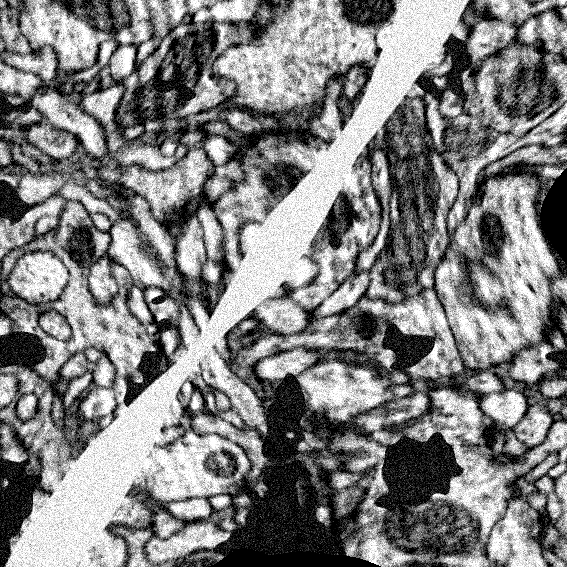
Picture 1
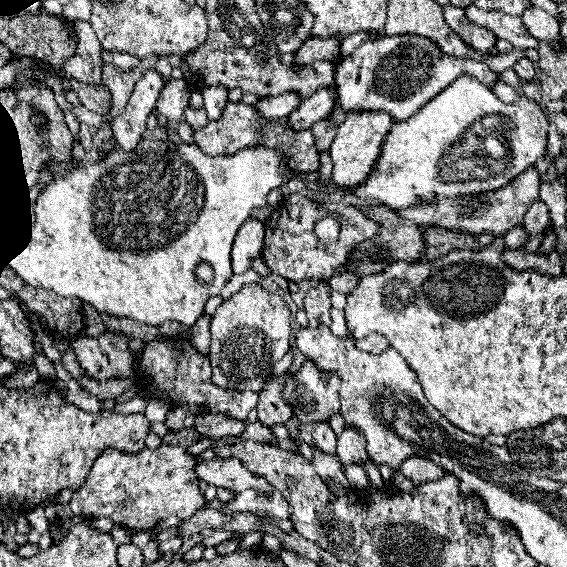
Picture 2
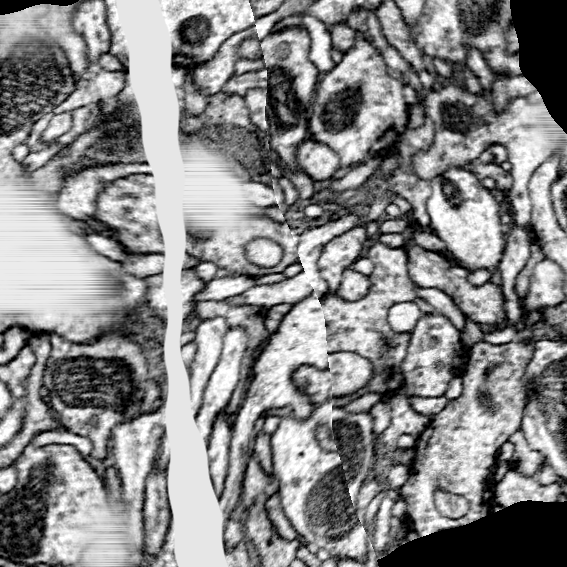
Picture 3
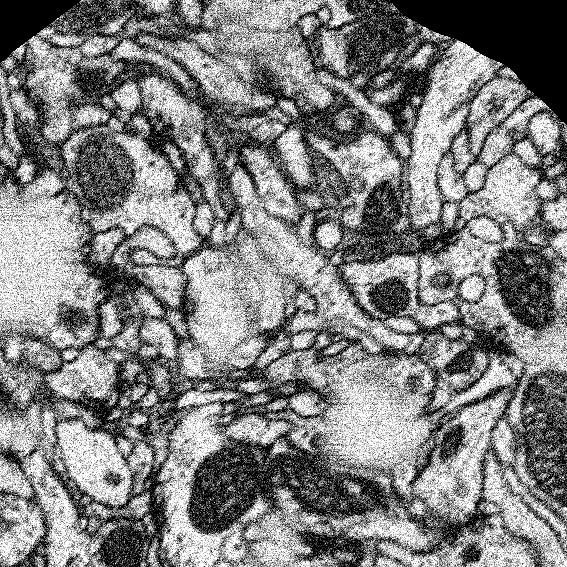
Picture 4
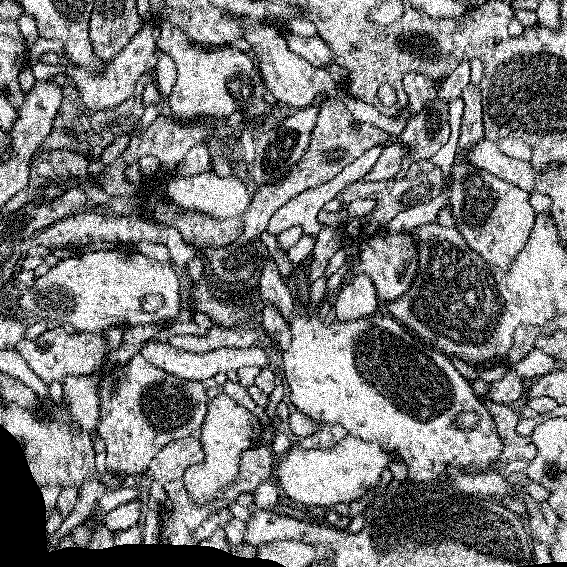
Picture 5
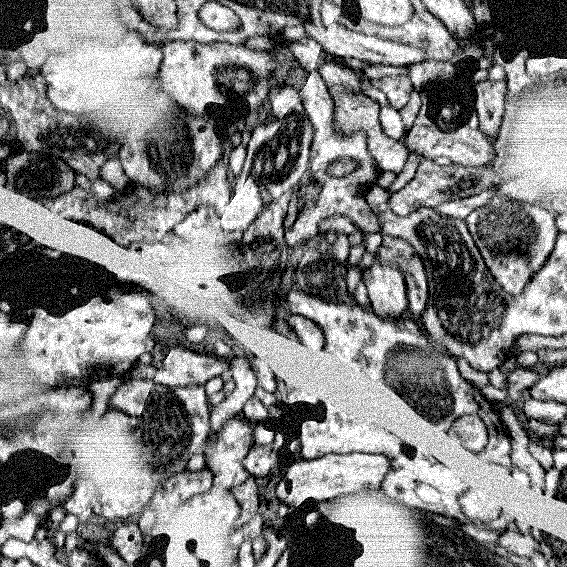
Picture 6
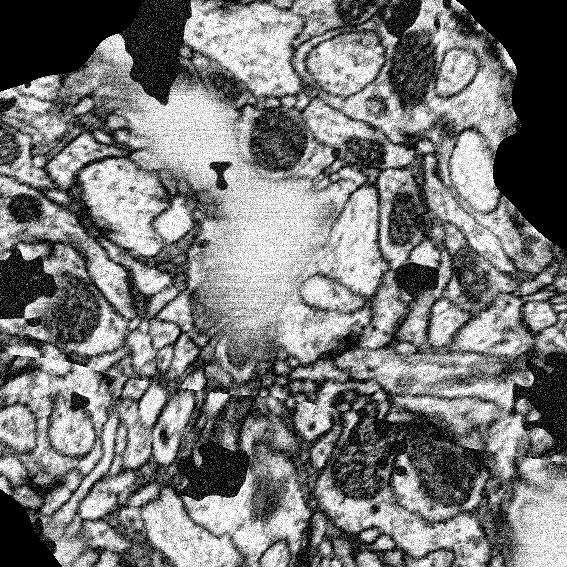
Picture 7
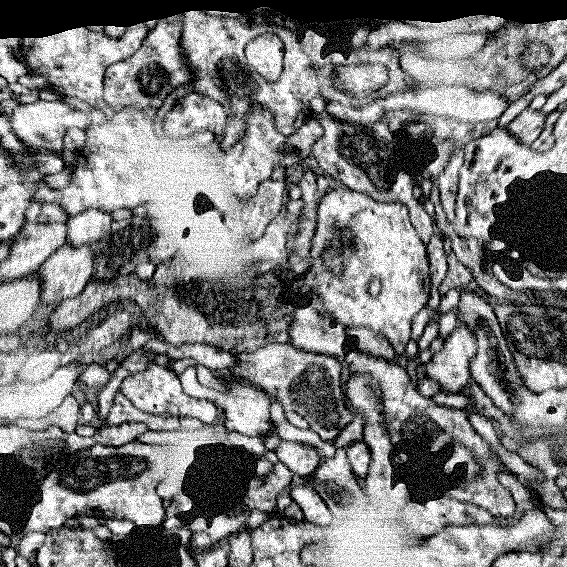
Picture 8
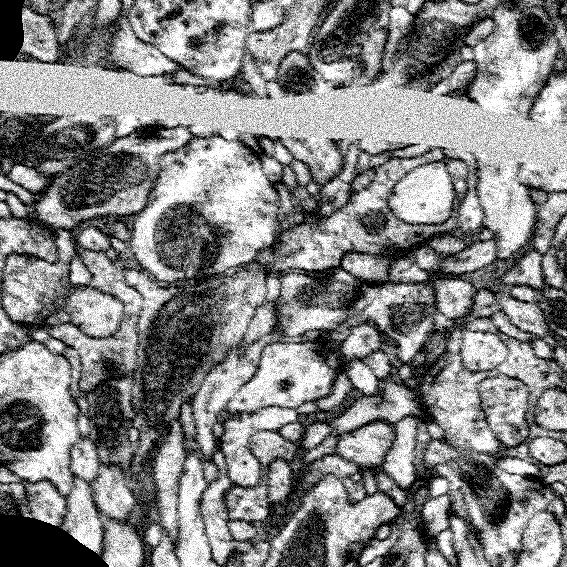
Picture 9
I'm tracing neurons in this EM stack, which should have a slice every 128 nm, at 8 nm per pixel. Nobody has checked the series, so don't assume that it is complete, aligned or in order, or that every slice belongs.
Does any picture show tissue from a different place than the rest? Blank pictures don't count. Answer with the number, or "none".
2

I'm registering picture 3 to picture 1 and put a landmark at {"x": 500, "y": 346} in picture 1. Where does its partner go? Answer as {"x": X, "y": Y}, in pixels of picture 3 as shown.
{"x": 276, "y": 1}

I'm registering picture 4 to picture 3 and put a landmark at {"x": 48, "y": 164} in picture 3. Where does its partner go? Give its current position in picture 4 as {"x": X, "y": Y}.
{"x": 477, "y": 368}

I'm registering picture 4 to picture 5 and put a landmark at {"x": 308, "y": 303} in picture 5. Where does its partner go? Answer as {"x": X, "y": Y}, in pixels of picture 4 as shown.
{"x": 250, "y": 389}

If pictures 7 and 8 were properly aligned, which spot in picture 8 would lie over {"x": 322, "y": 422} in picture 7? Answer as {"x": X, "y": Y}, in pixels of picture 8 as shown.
{"x": 452, "y": 379}

